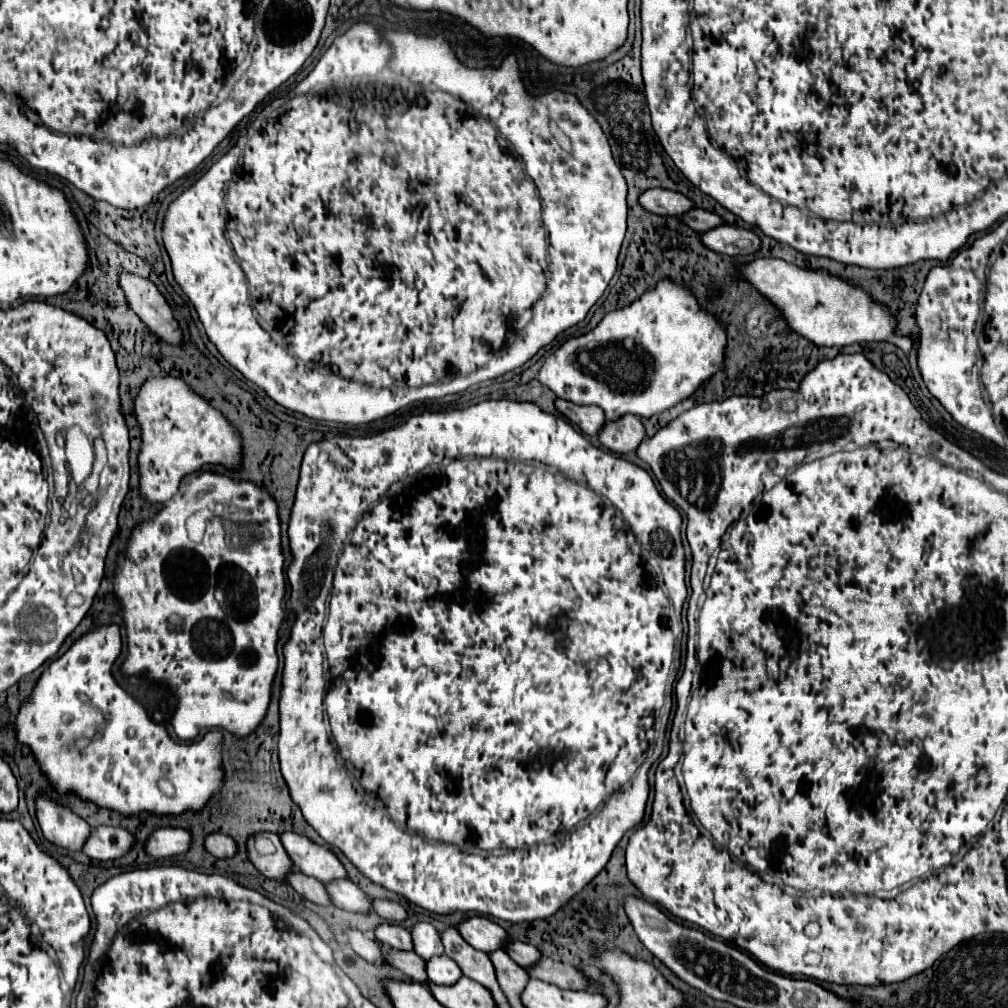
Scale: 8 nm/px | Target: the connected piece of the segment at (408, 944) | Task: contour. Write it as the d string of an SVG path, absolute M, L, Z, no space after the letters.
M382 922L376 926L374 930L376 940L382 944L388 944L392 948L398 950L412 950L412 938L410 932L398 924L390 924L390 922Z

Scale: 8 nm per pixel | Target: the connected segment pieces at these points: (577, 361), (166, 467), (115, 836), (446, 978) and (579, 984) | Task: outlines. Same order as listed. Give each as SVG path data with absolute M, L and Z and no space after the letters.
M662 280L662 284L656 284L652 292L646 292L628 308L606 314L588 334L566 340L556 350L556 354L550 354L544 360L538 372L538 382L548 386L556 396L564 400L600 406L606 414L606 420L616 420L624 414L636 414L640 418L652 416L672 408L674 404L694 394L694 390L704 380L708 380L716 370L720 370L724 344L724 328L714 316L698 308L696 298L688 292L688 288L676 286L670 280Z
M150 378L136 398L136 418L142 426L140 486L150 502L166 502L178 492L180 478L202 466L224 464L238 468L240 438L236 430L204 398L194 394L182 378Z
M96 826L92 828L82 852L94 860L114 860L124 856L134 844L134 836L124 828Z
M444 954L428 960L426 972L428 972L428 980L434 984L454 984L462 976L458 964L454 964L454 960L450 960Z
M540 958L534 966L526 968L526 972L530 978L540 978L548 984L568 988L568 990L582 990L586 986L582 974L574 966L554 962L550 958Z

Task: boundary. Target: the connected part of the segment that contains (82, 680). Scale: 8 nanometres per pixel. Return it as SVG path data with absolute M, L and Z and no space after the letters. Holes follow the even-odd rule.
M106 626L106 628L98 628L86 636L82 636L80 640L76 640L70 650L60 656L58 660L54 660L48 670L40 676L32 696L28 698L26 704L22 704L20 708L20 714L18 714L18 720L16 720L16 732L18 732L18 740L28 744L42 768L42 772L50 778L50 782L54 784L54 788L58 792L76 792L82 800L90 800L98 806L104 806L104 808L112 808L112 810L118 810L120 814L134 814L134 812L144 812L144 810L150 810L150 812L156 812L156 814L180 814L184 810L200 810L210 798L212 794L222 786L222 778L224 778L224 772L222 772L222 766L220 766L220 742L222 742L222 736L218 732L210 732L206 734L200 742L192 742L192 744L180 744L180 742L174 742L166 728L164 726L158 726L154 724L146 710L128 694L124 692L122 686L118 686L118 682L114 682L114 676L112 676L112 666L114 666L114 660L118 658L120 654L120 648L122 648L122 642L120 642L120 630L118 626ZM164 782L168 782L172 786L172 792L164 792Z

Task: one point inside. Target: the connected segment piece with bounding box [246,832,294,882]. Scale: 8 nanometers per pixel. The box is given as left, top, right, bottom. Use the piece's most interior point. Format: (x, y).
(276, 865)

